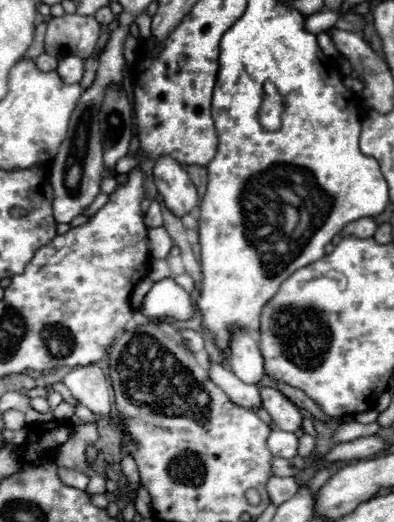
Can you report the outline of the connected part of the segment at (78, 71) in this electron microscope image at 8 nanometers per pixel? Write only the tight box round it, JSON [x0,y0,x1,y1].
[56,55,84,83]

